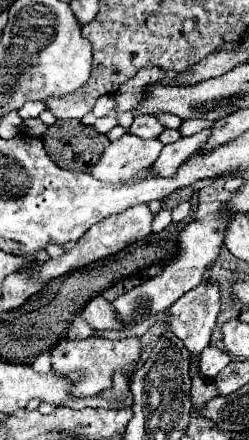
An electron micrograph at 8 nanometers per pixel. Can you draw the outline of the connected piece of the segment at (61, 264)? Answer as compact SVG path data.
M134 205L134 207L130 207L130 209L122 211L122 213L116 213L114 217L106 217L106 221L94 225L94 229L88 229L82 235L82 239L76 243L76 247L66 251L62 257L50 259L48 263L40 265L38 279L40 281L50 281L50 279L56 279L60 275L66 275L66 273L70 273L70 271L74 271L78 267L84 267L88 263L94 263L94 261L104 259L108 255L114 255L120 249L124 249L126 245L148 237L150 233L152 233L152 211L148 209L148 205Z

